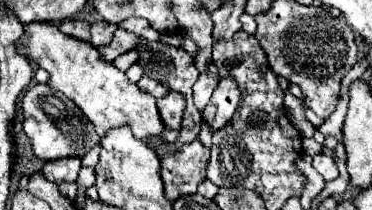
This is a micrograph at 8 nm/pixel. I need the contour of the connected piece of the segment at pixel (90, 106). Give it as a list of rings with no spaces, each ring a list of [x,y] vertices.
[[[30,24],[26,26],[26,34],[20,40],[20,46],[20,52],[28,60],[50,72],[50,86],[66,94],[84,112],[84,116],[94,124],[98,138],[106,136],[110,128],[130,126],[134,138],[150,144],[150,148],[156,150],[166,144],[162,138],[166,126],[162,124],[154,96],[132,84],[124,72],[112,66],[112,62],[104,62],[92,44],[70,38],[52,24]]]

